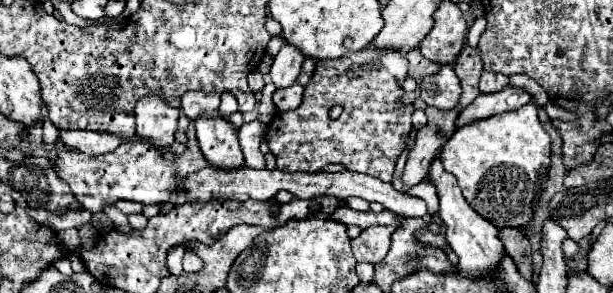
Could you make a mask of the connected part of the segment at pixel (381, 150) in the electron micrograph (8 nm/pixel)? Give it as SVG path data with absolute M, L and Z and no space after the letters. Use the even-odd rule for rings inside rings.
M367 46L367 50L361 50L359 54L347 54L337 60L321 60L317 62L317 70L311 76L309 84L303 92L303 102L295 110L279 112L267 126L267 144L273 156L277 158L277 168L283 172L319 172L323 166L335 162L343 164L351 172L363 172L369 176L375 176L383 182L393 180L395 160L405 150L405 142L411 132L411 114L413 106L401 106L403 80L407 78L407 60L403 54L381 54L383 64L375 62L375 50ZM333 106L341 106L343 114L337 120L329 118L329 110Z

